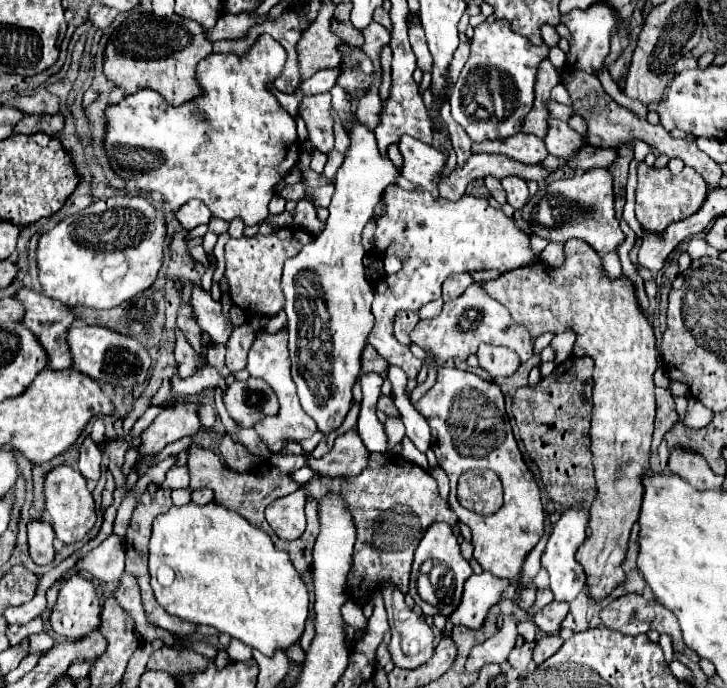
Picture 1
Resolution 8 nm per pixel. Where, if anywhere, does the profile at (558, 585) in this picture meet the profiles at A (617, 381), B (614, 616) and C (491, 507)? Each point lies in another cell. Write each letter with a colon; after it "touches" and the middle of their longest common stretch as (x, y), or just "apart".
A: touches (580, 546)
B: apart
C: apart

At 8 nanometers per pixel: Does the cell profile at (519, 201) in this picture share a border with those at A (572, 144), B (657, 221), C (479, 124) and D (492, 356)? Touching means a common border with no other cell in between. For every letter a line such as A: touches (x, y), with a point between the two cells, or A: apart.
A: apart
B: apart
C: apart
D: apart

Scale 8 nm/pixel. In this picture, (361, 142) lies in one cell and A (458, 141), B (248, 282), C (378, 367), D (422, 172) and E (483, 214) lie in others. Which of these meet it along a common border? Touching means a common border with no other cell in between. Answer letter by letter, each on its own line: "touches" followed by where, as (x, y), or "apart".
A: apart
B: touches (281, 275)
C: touches (361, 359)
D: touches (409, 180)
E: touches (372, 313)

